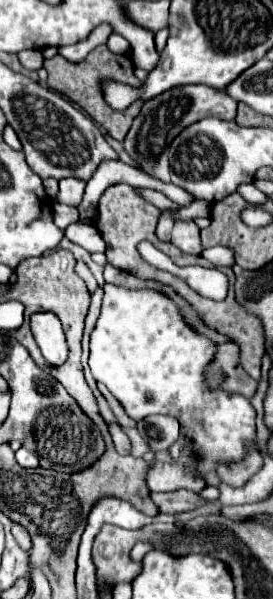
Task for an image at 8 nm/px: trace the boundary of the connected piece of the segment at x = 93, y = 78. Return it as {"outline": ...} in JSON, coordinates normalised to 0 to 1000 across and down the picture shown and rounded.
{"outline":[[[352,77],[300,104],[249,104],[234,93],[205,90],[198,97],[183,100],[161,100],[161,114],[176,120],[176,144],[198,147],[205,154],[249,160],[264,170],[278,170],[300,184],[315,184],[315,190],[352,200],[418,234],[447,234],[484,207],[484,200],[505,194],[513,187],[513,170],[498,170],[491,177],[476,177],[469,184],[454,187],[425,187],[425,184],[403,184],[396,174],[381,170],[374,164],[374,150],[359,144],[359,134],[366,130],[418,130],[432,137],[469,137],[469,140],[491,140],[491,144],[513,144],[513,134],[491,127],[484,120],[484,100],[469,93],[425,93],[410,90],[388,77]]]}

